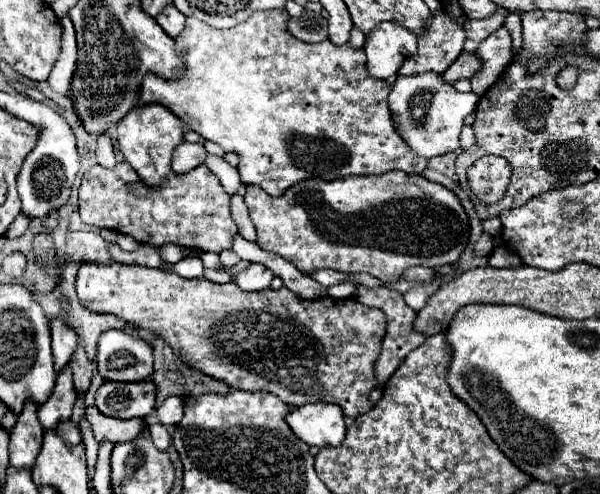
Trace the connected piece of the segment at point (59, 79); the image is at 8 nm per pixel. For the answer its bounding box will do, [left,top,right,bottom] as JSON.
[48,18,76,96]

